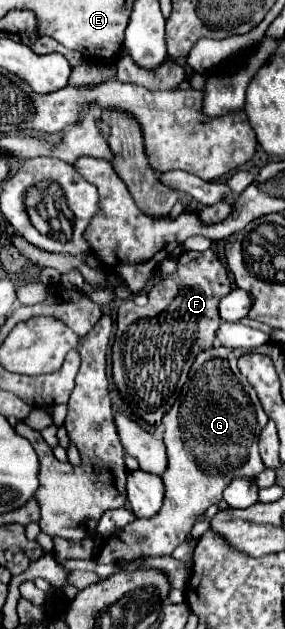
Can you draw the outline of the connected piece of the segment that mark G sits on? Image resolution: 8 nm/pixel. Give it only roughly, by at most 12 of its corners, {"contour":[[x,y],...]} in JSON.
{"contour":[[213,346],[165,414],[165,502],[97,562],[171,554],[265,470],[241,350]]}

